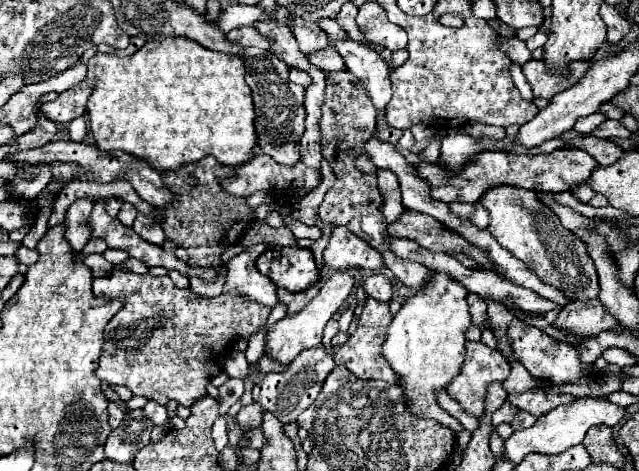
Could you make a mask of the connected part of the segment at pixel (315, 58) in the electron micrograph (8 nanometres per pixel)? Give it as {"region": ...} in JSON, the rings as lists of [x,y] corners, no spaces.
{"region":[[[325,46],[323,50],[315,50],[315,52],[307,54],[307,60],[311,64],[315,64],[317,68],[321,68],[323,72],[345,70],[345,62],[341,60],[341,54],[333,46]]]}

